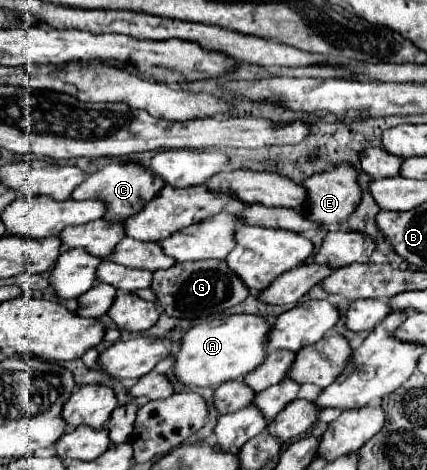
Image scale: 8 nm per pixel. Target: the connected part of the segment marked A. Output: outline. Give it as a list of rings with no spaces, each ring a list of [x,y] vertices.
[[[231,314],[189,328],[175,352],[173,374],[177,382],[197,388],[217,388],[223,382],[245,378],[267,356],[263,346],[267,342],[267,330],[271,330],[271,324],[251,314]]]

